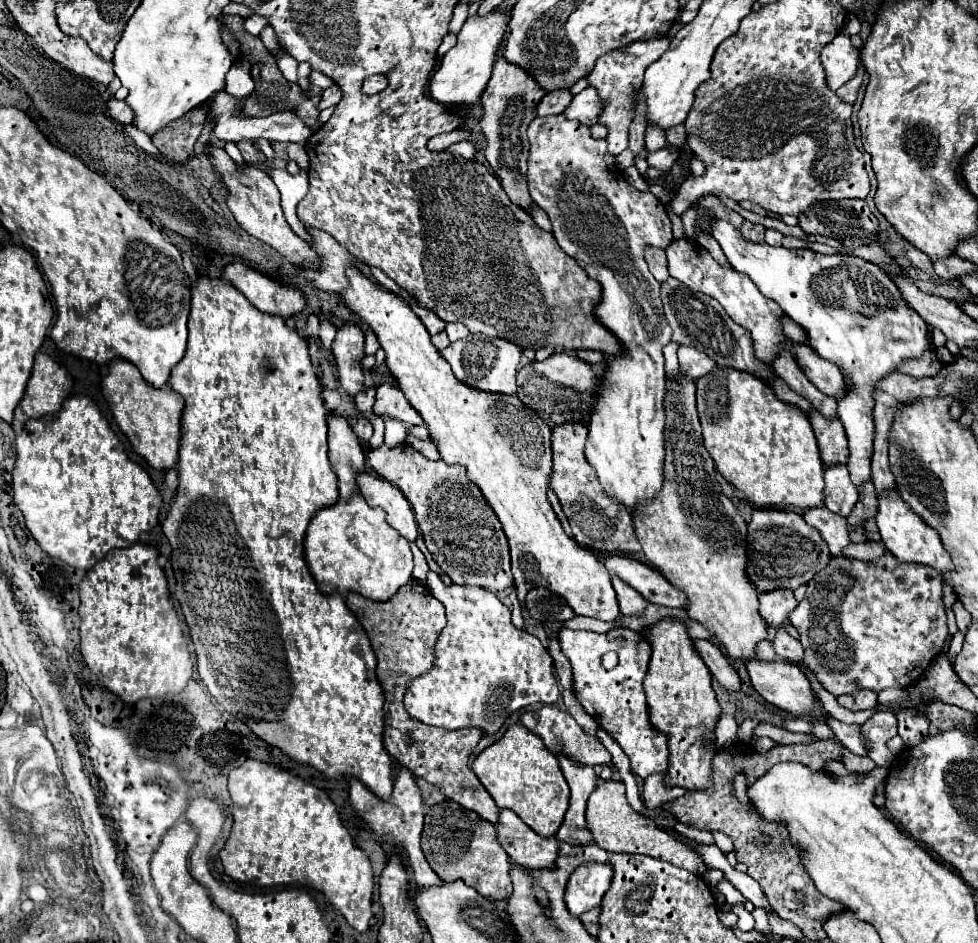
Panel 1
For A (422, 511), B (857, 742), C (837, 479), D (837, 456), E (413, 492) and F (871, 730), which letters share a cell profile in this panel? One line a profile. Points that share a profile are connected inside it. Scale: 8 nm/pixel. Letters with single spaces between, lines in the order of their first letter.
A E
B
C
D
F

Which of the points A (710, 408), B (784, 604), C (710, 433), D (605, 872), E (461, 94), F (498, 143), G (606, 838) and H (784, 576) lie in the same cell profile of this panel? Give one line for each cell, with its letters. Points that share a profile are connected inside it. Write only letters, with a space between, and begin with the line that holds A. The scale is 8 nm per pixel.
A C
B
D
E
F
G
H

